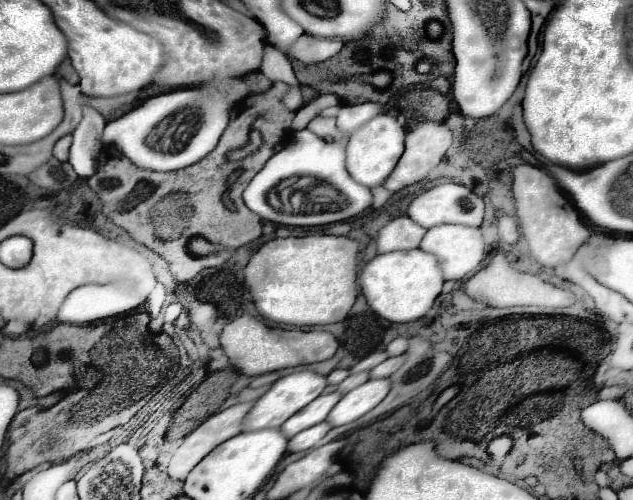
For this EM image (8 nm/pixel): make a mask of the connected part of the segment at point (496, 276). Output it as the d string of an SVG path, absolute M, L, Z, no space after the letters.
M495 253L491 255L491 261L487 267L483 267L481 271L477 271L471 279L467 279L463 283L463 291L477 299L487 303L489 307L515 307L515 305L545 305L545 307L571 307L577 297L567 291L567 289L559 289L547 281L543 281L539 275L533 273L521 273L515 267L509 265L509 261L505 259L503 253Z

